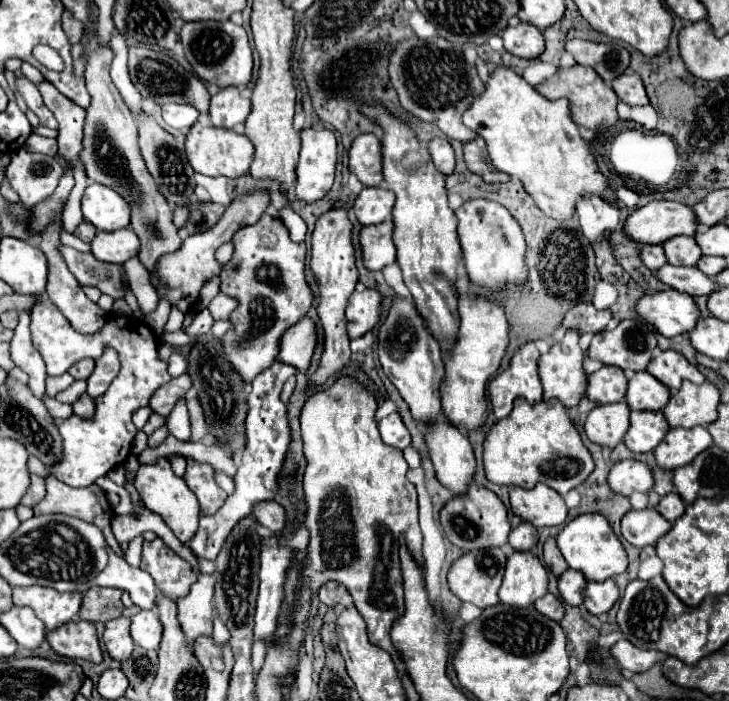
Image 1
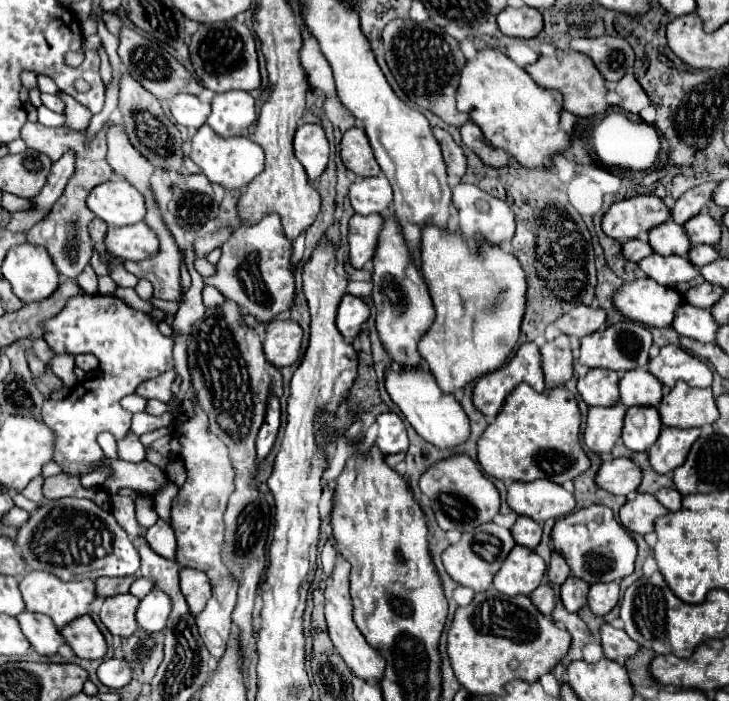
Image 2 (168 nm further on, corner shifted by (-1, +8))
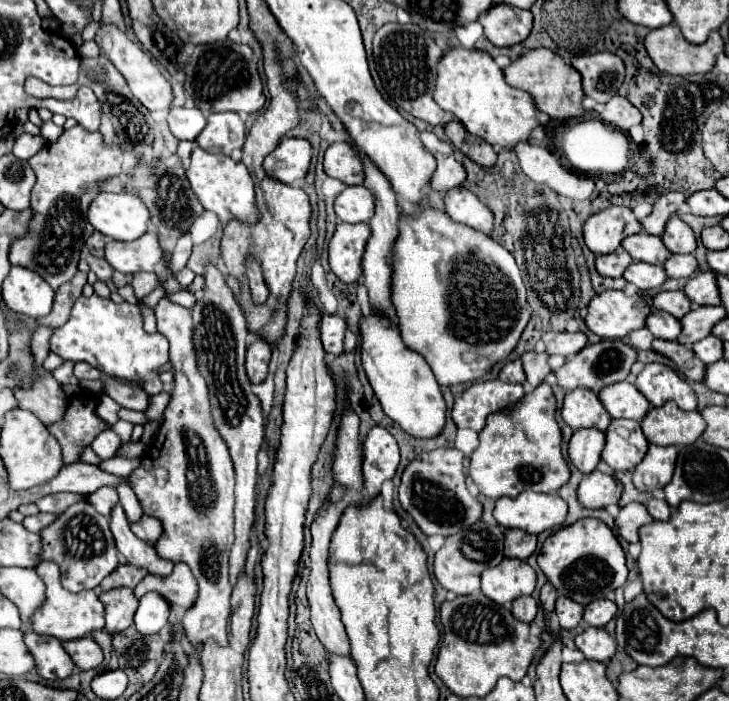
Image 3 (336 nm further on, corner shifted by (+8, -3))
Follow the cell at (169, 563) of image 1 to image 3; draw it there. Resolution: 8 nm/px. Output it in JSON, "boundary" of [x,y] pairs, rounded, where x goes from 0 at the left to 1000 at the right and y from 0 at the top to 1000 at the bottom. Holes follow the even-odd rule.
{"boundary":[[[195,735],[187,746],[178,746],[178,752],[181,752],[181,757],[184,757],[187,766],[203,772],[206,777],[211,777],[217,772],[217,766],[222,763],[222,749],[209,735]]]}

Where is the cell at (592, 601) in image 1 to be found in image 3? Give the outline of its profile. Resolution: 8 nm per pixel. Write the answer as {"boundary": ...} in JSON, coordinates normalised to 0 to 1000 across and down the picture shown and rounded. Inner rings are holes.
{"boundary":[[[818,854],[809,863],[804,863],[801,889],[812,892],[812,894],[829,894],[845,877],[845,872],[848,872],[848,866],[845,866],[842,857]]]}

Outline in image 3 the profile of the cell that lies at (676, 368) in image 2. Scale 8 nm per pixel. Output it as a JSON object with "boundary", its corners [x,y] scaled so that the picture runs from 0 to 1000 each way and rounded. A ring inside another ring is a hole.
{"boundary":[[[892,518],[878,529],[872,555],[883,561],[883,566],[897,581],[911,578],[914,572],[927,572],[933,583],[949,586],[957,578],[949,552],[927,529],[908,518]]]}

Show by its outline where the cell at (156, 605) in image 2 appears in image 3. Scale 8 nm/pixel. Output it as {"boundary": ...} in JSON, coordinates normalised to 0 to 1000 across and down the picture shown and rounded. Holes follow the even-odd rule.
{"boundary":[[[206,843],[192,854],[184,889],[195,906],[211,906],[222,894],[228,894],[230,877],[233,877],[233,860],[219,846]]]}

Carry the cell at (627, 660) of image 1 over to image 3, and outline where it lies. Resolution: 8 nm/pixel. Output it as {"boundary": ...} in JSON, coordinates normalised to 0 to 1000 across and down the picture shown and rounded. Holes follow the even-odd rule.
{"boundary":[[[804,894],[787,914],[804,940],[823,946],[834,946],[834,940],[845,932],[845,912],[826,894]]]}

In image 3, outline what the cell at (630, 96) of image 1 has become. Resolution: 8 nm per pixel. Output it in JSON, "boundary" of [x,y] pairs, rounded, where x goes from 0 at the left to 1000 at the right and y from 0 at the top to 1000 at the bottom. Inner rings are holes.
{"boundary":[[[845,136],[829,150],[829,158],[823,161],[823,170],[829,175],[837,175],[837,178],[848,181],[850,187],[861,187],[867,178],[875,178],[881,173],[881,164],[861,141]]]}

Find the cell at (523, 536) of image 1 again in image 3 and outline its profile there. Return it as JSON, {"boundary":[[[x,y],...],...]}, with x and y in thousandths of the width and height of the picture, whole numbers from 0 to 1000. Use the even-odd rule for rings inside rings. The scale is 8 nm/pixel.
{"boundary":[[[697,757],[691,772],[691,792],[708,797],[724,797],[735,783],[735,766],[722,757]]]}

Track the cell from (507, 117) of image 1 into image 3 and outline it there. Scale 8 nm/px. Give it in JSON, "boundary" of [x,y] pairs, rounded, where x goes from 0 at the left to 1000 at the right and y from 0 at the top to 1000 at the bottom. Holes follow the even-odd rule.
{"boundary":[[[620,67],[606,78],[601,90],[595,144],[631,170],[647,193],[683,213],[705,213],[708,204],[724,201],[730,184],[738,178],[730,138],[716,127],[702,127],[691,116],[691,104],[672,76],[658,70],[645,73],[636,67]]]}

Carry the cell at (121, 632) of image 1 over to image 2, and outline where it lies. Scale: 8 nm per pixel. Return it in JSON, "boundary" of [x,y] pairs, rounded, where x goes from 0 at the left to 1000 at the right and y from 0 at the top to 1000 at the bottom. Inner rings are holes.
{"boundary":[[[180,847],[152,850],[139,864],[139,873],[136,873],[139,887],[147,893],[147,899],[155,907],[163,907],[163,910],[182,907],[182,902],[188,899],[188,887],[185,887],[188,864],[191,864],[191,856]]]}

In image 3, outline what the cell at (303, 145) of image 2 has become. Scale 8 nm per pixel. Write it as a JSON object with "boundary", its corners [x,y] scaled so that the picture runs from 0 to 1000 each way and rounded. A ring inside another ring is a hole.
{"boundary":[[[390,198],[359,233],[368,252],[401,264],[417,255],[428,227],[428,207],[420,198]]]}

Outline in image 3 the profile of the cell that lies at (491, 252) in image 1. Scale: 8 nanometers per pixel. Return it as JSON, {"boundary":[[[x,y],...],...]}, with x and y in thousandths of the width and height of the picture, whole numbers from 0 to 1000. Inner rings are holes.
{"boundary":[[[626,267],[626,270],[617,270],[612,272],[612,304],[628,315],[628,318],[636,318],[647,327],[656,327],[656,330],[664,330],[664,332],[675,332],[675,324],[678,324],[678,307],[675,301],[642,270],[636,267]]]}

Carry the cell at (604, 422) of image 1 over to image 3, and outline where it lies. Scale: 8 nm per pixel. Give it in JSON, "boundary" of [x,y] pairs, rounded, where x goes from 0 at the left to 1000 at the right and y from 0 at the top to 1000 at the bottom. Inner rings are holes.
{"boundary":[[[793,612],[779,632],[779,652],[796,675],[809,675],[823,658],[831,621],[818,612]]]}

